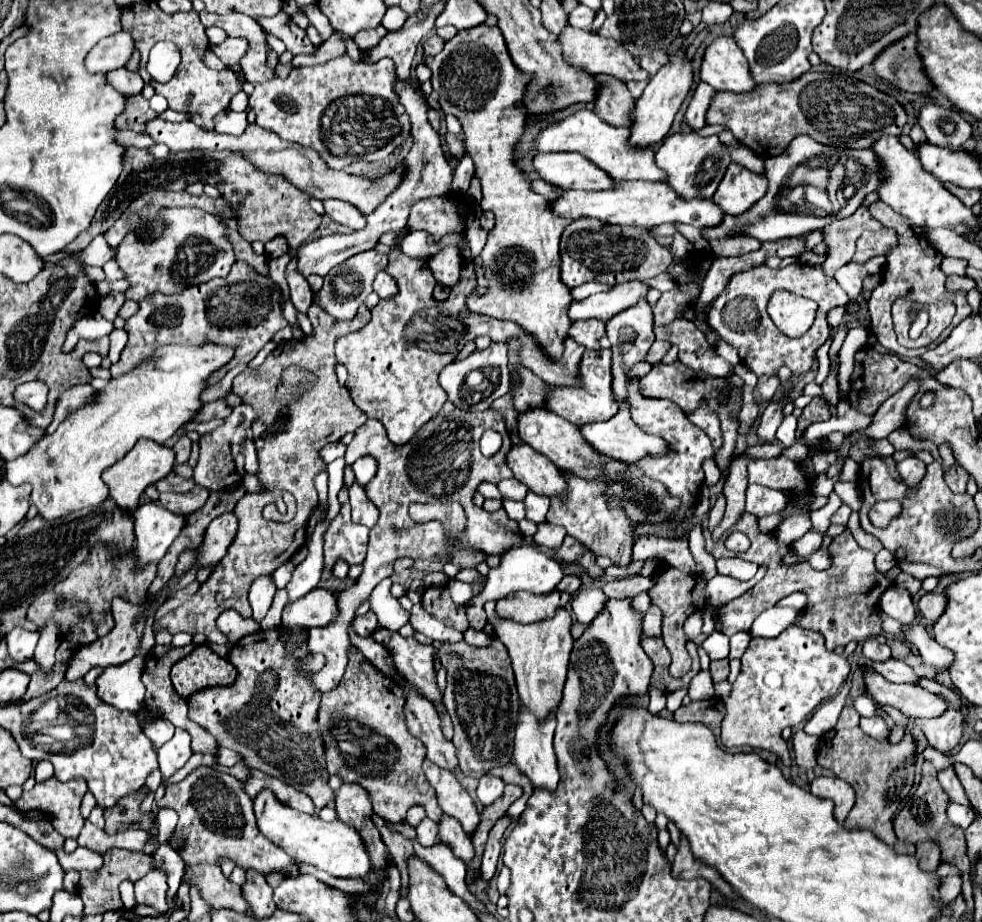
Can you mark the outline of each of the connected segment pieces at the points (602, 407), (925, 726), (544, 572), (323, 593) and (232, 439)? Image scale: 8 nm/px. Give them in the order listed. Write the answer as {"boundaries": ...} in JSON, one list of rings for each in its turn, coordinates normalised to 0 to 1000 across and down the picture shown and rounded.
{"boundaries":[[[[596,379],[592,394],[590,394],[590,415],[579,418],[579,420],[561,418],[555,428],[555,441],[575,452],[584,461],[622,454],[630,446],[630,439],[622,426],[622,381],[620,379],[608,379],[608,381]]],[[[964,769],[960,775],[952,780],[930,780],[930,786],[936,789],[946,808],[952,810],[958,817],[966,817],[977,804],[979,804],[979,789],[981,789],[981,775],[977,769]]],[[[533,585],[531,593],[522,593],[522,595],[514,598],[512,604],[510,604],[510,613],[506,617],[498,619],[494,639],[476,654],[476,658],[478,658],[476,671],[478,671],[482,682],[490,684],[492,678],[496,676],[496,668],[493,663],[494,652],[510,650],[510,648],[514,648],[514,645],[518,645],[522,641],[543,641],[545,645],[555,645],[555,643],[565,641],[565,637],[573,628],[573,619],[569,615],[569,611],[565,606],[559,606],[551,598],[545,598],[543,593],[539,593],[539,589],[541,589],[539,585]]],[[[327,637],[315,641],[315,645],[288,661],[288,678],[307,678],[317,682],[335,676],[335,671],[343,671],[343,643]]],[[[245,437],[237,444],[237,448],[233,450],[233,454],[227,461],[223,461],[215,472],[205,474],[205,493],[203,493],[203,500],[197,511],[197,520],[201,526],[211,528],[213,533],[221,533],[221,530],[231,530],[231,528],[245,524],[245,520],[249,515],[245,483],[252,474],[252,463],[256,463],[258,454],[260,454],[258,444]]]]}

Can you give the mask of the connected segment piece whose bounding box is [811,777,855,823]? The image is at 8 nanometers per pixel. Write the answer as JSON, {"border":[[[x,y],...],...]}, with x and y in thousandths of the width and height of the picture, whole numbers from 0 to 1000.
{"border":[[[830,843],[826,847],[826,860],[836,867],[846,867],[850,871],[848,884],[854,893],[860,890],[871,873],[871,858],[865,849],[854,843]]]}

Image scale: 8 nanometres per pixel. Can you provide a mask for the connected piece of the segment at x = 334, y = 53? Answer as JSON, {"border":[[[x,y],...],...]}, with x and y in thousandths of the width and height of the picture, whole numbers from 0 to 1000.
{"border":[[[339,36],[333,44],[329,44],[325,57],[318,61],[302,60],[298,62],[296,68],[298,73],[321,72],[333,68],[335,64],[343,64],[347,60],[351,60],[351,44],[347,42],[345,36]]]}

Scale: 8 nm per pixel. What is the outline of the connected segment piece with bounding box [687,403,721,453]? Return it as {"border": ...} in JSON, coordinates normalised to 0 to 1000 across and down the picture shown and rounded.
{"border":[[[712,437],[710,444],[700,448],[700,452],[702,452],[702,457],[706,461],[710,461],[712,465],[716,465],[722,472],[722,476],[724,476],[724,480],[728,485],[728,491],[730,491],[732,485],[734,485],[734,463],[732,463],[730,450],[726,450],[726,446],[722,446],[722,439]]]}

